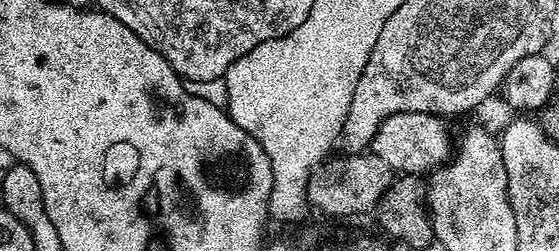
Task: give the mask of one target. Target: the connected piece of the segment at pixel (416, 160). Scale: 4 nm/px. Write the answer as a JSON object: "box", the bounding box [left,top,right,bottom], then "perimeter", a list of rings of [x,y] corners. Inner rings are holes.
{"box":[371,113,454,175],"perimeter":[[[398,113],[388,117],[371,142],[371,153],[384,160],[395,173],[425,175],[445,165],[452,156],[454,139],[444,123],[439,115],[428,113]]]}

